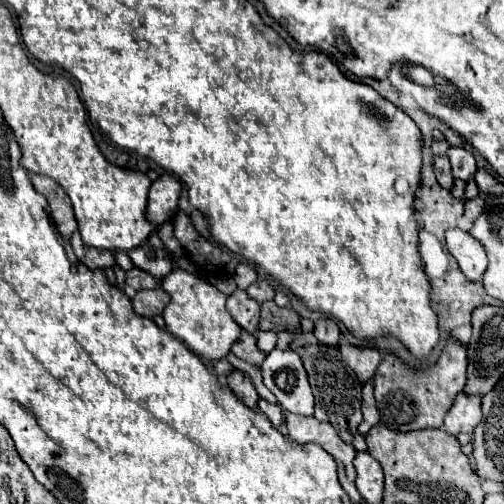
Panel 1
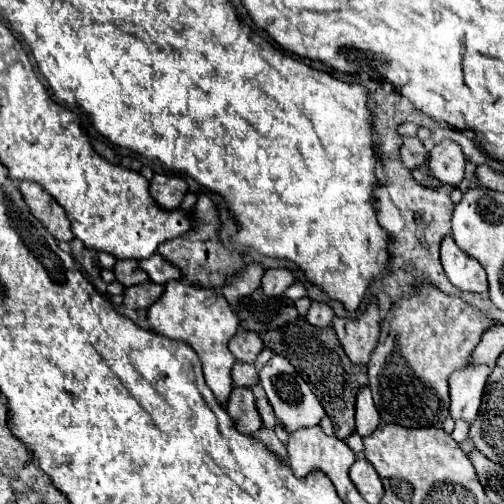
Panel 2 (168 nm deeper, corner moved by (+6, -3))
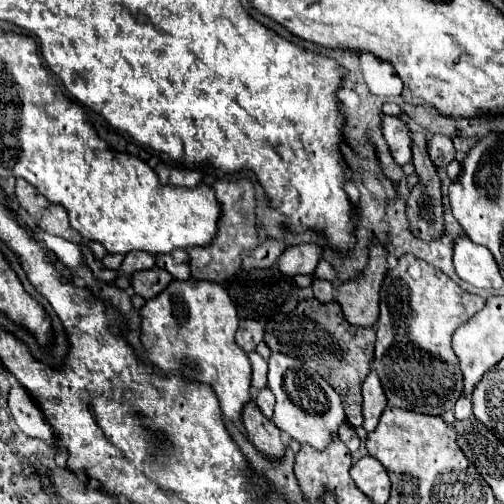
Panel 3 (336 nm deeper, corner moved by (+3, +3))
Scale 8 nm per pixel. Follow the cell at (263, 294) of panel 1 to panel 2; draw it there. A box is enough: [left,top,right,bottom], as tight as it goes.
[262,268,294,296]

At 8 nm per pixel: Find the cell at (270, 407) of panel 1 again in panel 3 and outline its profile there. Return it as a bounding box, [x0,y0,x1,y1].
[255,388,275,420]

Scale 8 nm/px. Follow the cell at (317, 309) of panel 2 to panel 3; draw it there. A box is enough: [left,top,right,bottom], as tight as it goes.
[313,280,333,302]

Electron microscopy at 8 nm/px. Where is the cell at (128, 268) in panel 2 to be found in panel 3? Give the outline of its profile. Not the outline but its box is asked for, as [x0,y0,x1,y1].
[121,250,155,276]

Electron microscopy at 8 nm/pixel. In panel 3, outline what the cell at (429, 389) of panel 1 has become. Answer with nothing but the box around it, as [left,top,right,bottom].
[375,254,485,416]

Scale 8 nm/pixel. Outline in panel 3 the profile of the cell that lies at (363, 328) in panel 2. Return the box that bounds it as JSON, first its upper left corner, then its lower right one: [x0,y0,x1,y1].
[335,242,387,326]

